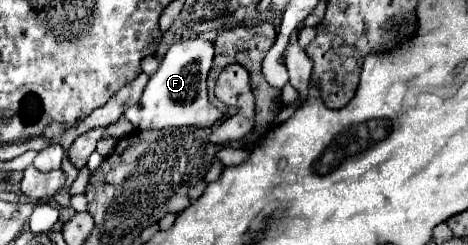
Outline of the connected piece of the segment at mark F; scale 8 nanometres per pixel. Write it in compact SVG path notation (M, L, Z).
M192 39L176 43L162 57L158 71L150 77L142 99L136 107L124 111L126 119L136 131L164 129L164 127L212 127L222 113L208 101L206 77L212 67L214 45L210 41Z

